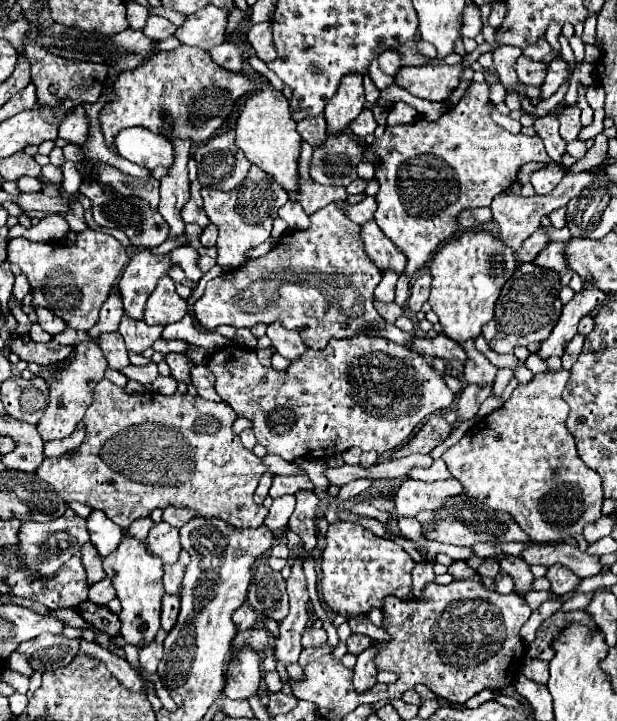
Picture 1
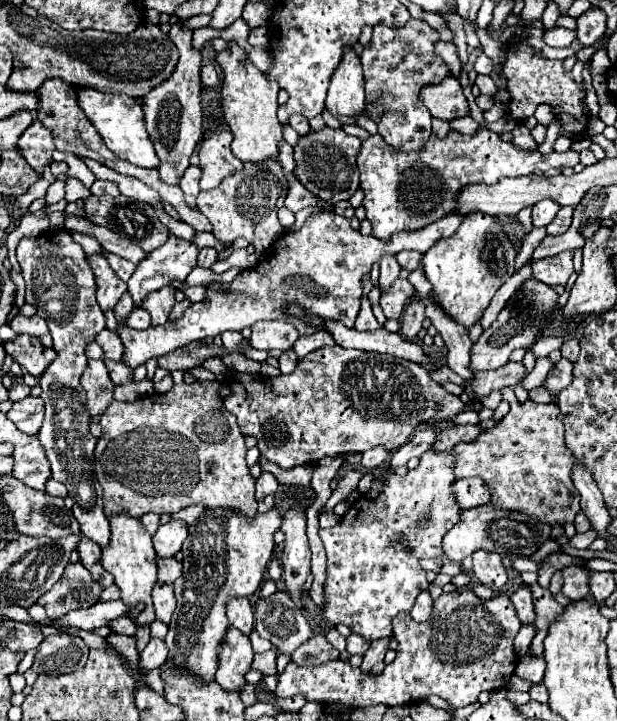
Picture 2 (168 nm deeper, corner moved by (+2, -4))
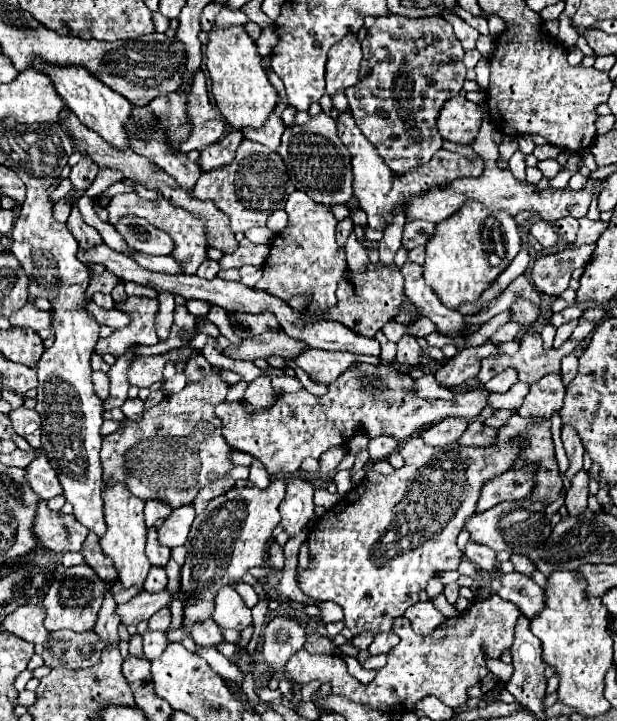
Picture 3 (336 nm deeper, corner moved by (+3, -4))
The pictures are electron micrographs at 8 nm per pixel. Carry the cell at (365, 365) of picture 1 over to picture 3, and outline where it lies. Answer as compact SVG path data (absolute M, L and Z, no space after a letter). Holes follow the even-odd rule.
M356 361L334 383L328 385L326 395L312 395L310 391L306 391L302 387L294 393L278 395L276 403L268 409L246 411L246 405L242 401L234 401L234 403L226 403L226 405L218 405L216 415L220 417L220 421L224 425L222 435L232 449L246 451L246 453L254 455L256 459L260 459L264 463L266 471L272 477L284 477L284 475L292 475L294 471L298 471L300 463L306 457L318 459L322 453L326 453L332 447L346 447L348 441L356 433L364 431L364 435L368 439L374 439L374 437L380 437L380 435L390 435L398 441L406 441L418 429L422 429L426 425L438 423L446 417L474 419L486 407L486 395L488 395L486 389L472 389L472 391L460 393L454 401L442 401L442 399L422 399L422 397L418 397L414 383L416 381L408 375L408 371L404 371L396 363L382 361L378 365L370 365L370 363L358 363Z

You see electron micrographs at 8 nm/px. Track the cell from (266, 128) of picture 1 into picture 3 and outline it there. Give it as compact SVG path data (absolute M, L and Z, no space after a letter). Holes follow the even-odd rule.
M234 25L228 29L212 29L208 33L206 69L212 79L212 95L216 107L220 109L230 127L240 131L246 127L258 129L268 121L270 113L276 107L278 93L260 65L256 43L246 35L242 25Z

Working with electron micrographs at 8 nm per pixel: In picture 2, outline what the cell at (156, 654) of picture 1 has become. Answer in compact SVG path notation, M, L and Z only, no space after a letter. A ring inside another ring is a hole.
M151 639L151 641L147 643L147 647L141 651L141 661L139 661L139 665L141 665L145 671L151 671L151 669L159 669L165 659L167 659L165 641L163 641L163 639Z

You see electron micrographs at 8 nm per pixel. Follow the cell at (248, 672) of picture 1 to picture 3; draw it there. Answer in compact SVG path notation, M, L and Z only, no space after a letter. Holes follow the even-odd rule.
M212 619L204 621L204 623L196 623L192 627L192 639L200 645L200 647L218 647L220 643L224 643L224 635L222 629L218 627L218 623L214 623Z

